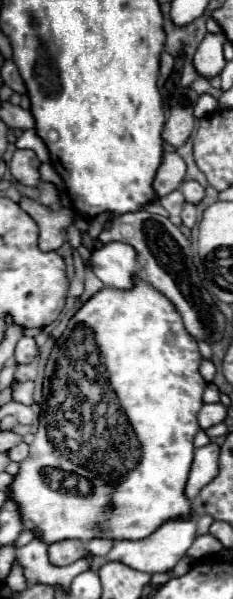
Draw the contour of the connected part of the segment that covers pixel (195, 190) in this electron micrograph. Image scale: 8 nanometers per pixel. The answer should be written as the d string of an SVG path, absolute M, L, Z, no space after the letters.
M185 181L183 185L181 185L181 191L183 191L183 195L185 195L185 201L189 201L189 203L199 203L201 199L203 199L203 195L205 195L205 189L197 183L197 181Z

